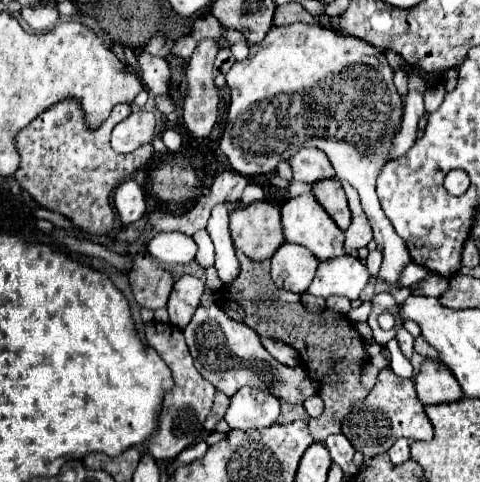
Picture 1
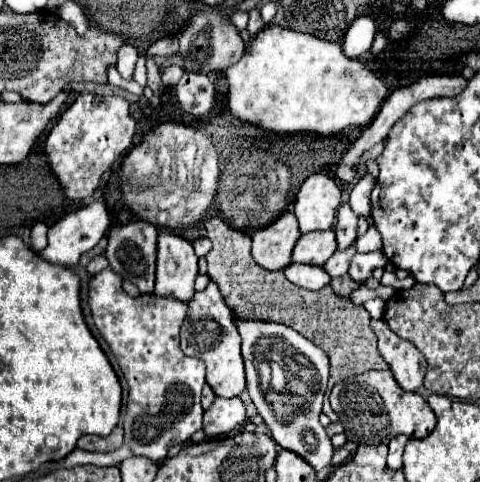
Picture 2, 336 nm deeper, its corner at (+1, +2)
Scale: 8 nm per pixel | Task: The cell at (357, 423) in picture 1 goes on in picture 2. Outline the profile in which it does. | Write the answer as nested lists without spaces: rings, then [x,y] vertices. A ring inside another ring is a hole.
[[[389,370],[363,372],[333,386],[331,408],[345,426],[345,434],[357,444],[387,444],[397,434],[409,438],[429,436],[435,428],[435,414],[419,392],[405,392]]]

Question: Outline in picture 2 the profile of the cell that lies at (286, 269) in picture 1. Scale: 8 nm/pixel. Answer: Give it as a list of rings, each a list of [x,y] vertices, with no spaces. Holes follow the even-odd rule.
[[[333,230],[309,232],[309,234],[303,234],[295,244],[293,262],[323,266],[335,250],[337,250],[337,240]]]

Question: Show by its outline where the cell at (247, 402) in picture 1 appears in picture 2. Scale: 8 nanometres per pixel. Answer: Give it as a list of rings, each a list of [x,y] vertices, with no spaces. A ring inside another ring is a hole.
[[[215,398],[213,406],[203,414],[203,432],[207,438],[229,434],[245,420],[245,404],[241,398]]]

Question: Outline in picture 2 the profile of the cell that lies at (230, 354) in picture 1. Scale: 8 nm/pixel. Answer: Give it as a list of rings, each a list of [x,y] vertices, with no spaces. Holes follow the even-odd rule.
[[[213,284],[203,292],[195,292],[189,300],[187,318],[181,326],[181,350],[185,356],[197,356],[207,366],[207,384],[217,396],[233,398],[245,390],[245,370],[241,358],[241,336],[233,322],[231,310],[227,308],[219,288]]]

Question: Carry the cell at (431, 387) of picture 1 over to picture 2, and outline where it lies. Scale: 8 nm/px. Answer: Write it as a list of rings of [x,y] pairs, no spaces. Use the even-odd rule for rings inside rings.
[[[371,320],[371,326],[377,336],[377,348],[383,360],[389,364],[397,384],[409,392],[419,390],[427,372],[427,362],[423,354],[409,340],[393,334],[383,320]]]

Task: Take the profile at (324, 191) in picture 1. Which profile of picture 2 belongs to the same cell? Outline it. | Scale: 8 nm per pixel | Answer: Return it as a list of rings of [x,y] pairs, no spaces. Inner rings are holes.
[[[343,204],[337,212],[337,242],[339,250],[347,250],[357,240],[357,214],[349,208],[349,204]]]

